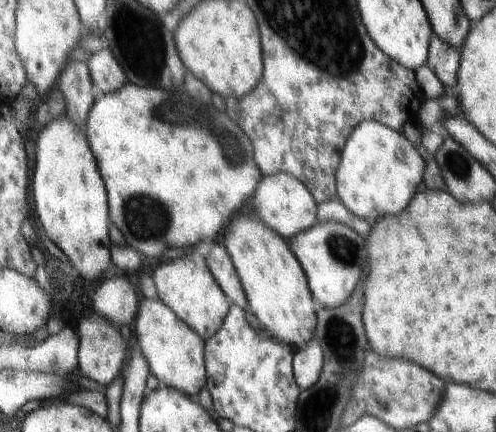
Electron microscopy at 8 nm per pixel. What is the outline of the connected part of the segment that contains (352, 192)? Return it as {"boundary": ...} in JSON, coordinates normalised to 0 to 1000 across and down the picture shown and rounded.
{"boundary":[[[758,278],[726,285],[728,301],[702,319],[704,338],[694,338],[696,375],[688,375],[688,421],[679,421],[679,440],[688,440],[681,458],[724,505],[804,500],[839,454],[837,440],[859,391],[857,375],[813,308]]]}

